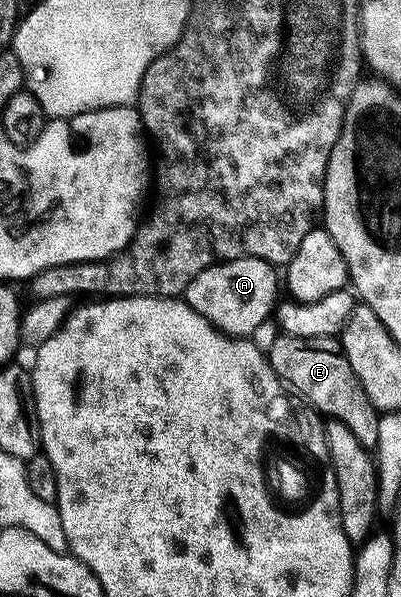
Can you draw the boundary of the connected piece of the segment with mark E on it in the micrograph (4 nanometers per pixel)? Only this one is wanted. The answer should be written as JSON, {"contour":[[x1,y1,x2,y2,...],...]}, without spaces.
{"contour":[[281,333,267,353,267,358,286,388,294,387,311,406,347,425,347,429,355,433,359,445,376,448,381,415,371,397,367,397,359,377,355,377,355,369,351,369,351,361,347,361,340,338,331,335,295,337]]}

